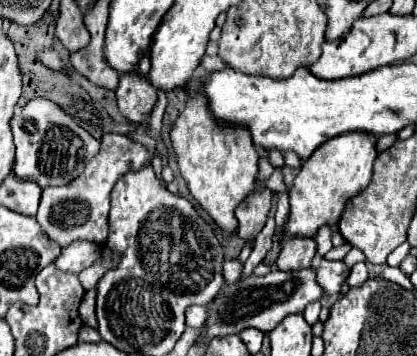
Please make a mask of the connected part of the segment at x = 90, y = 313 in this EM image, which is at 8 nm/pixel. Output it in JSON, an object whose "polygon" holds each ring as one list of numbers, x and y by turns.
{"polygon":[[96,289,86,291,82,305,80,305,80,317,82,317,84,325,98,327,98,321,96,321]]}

